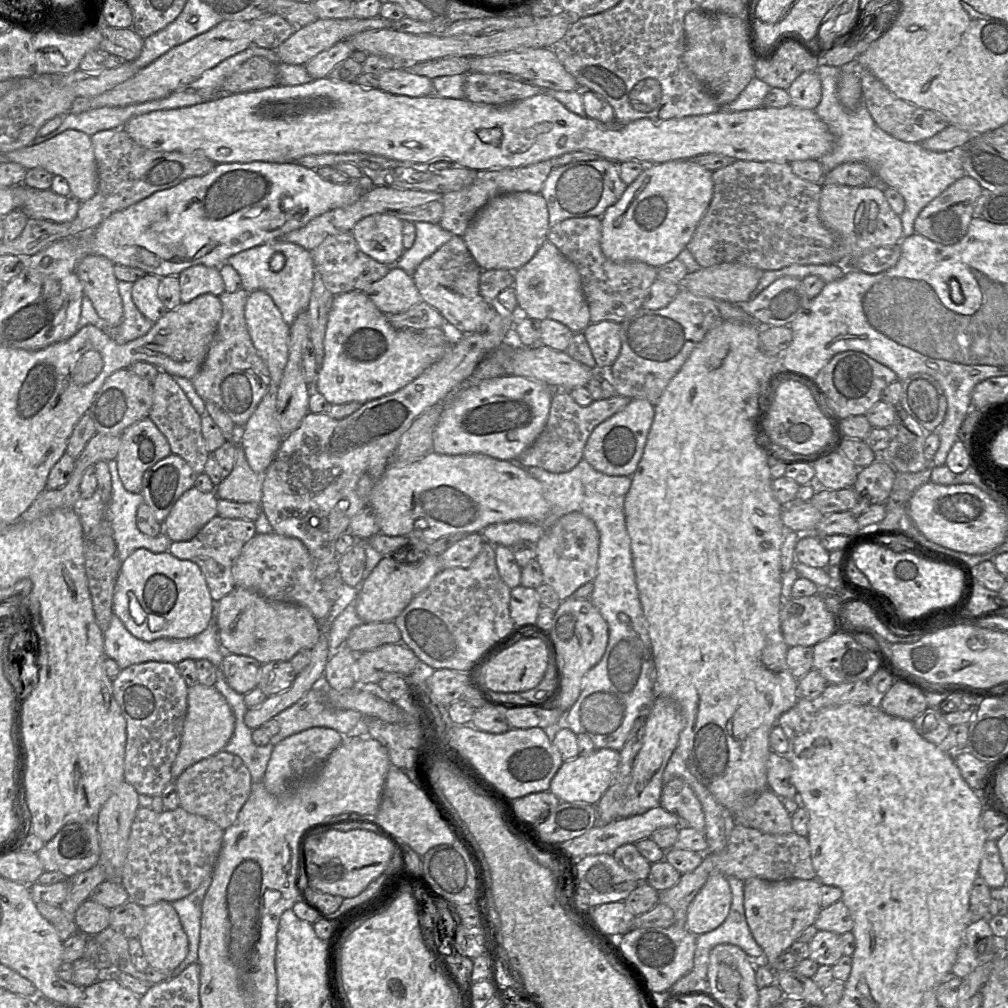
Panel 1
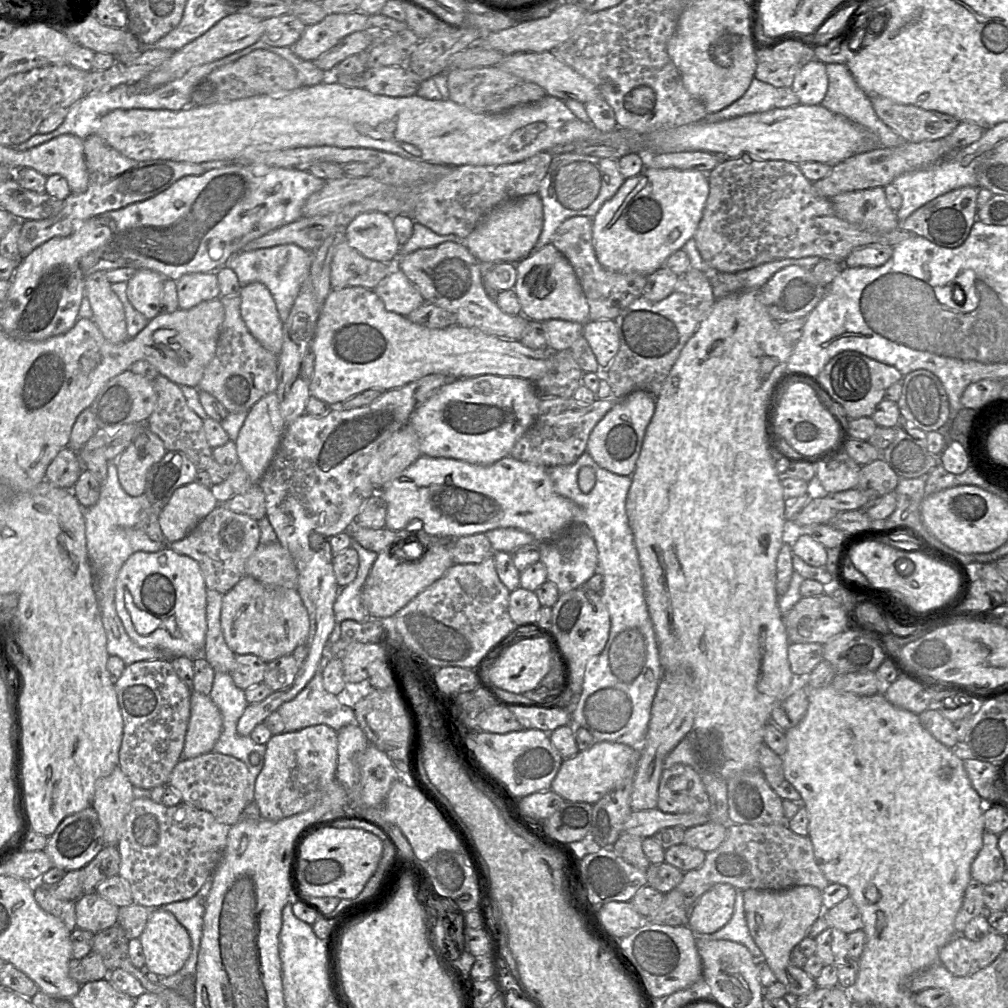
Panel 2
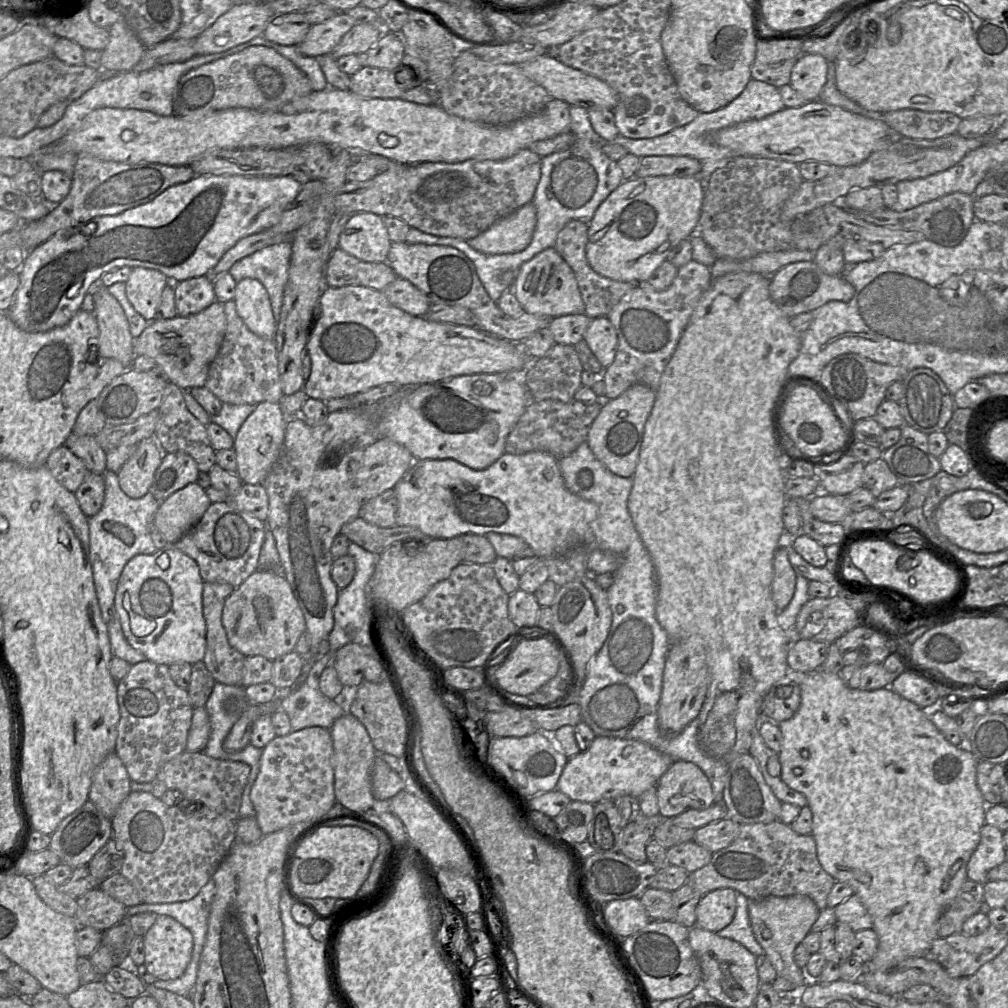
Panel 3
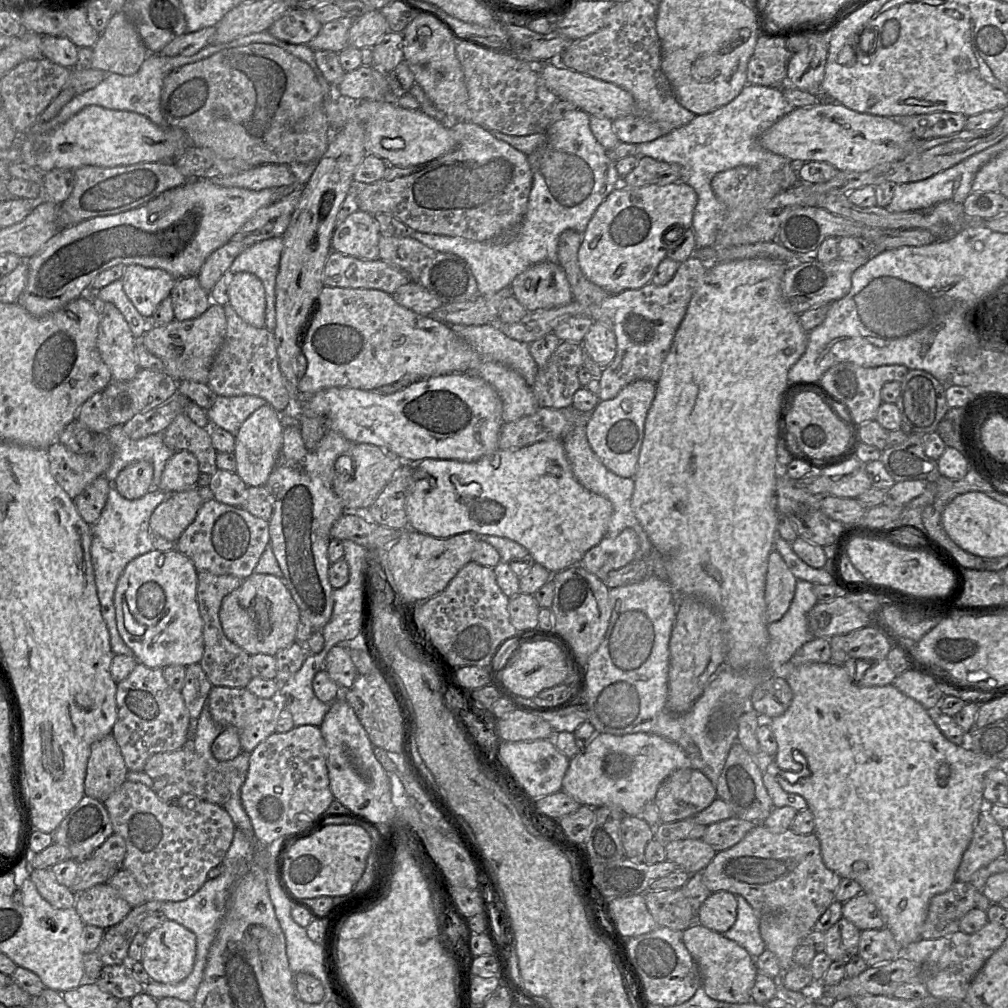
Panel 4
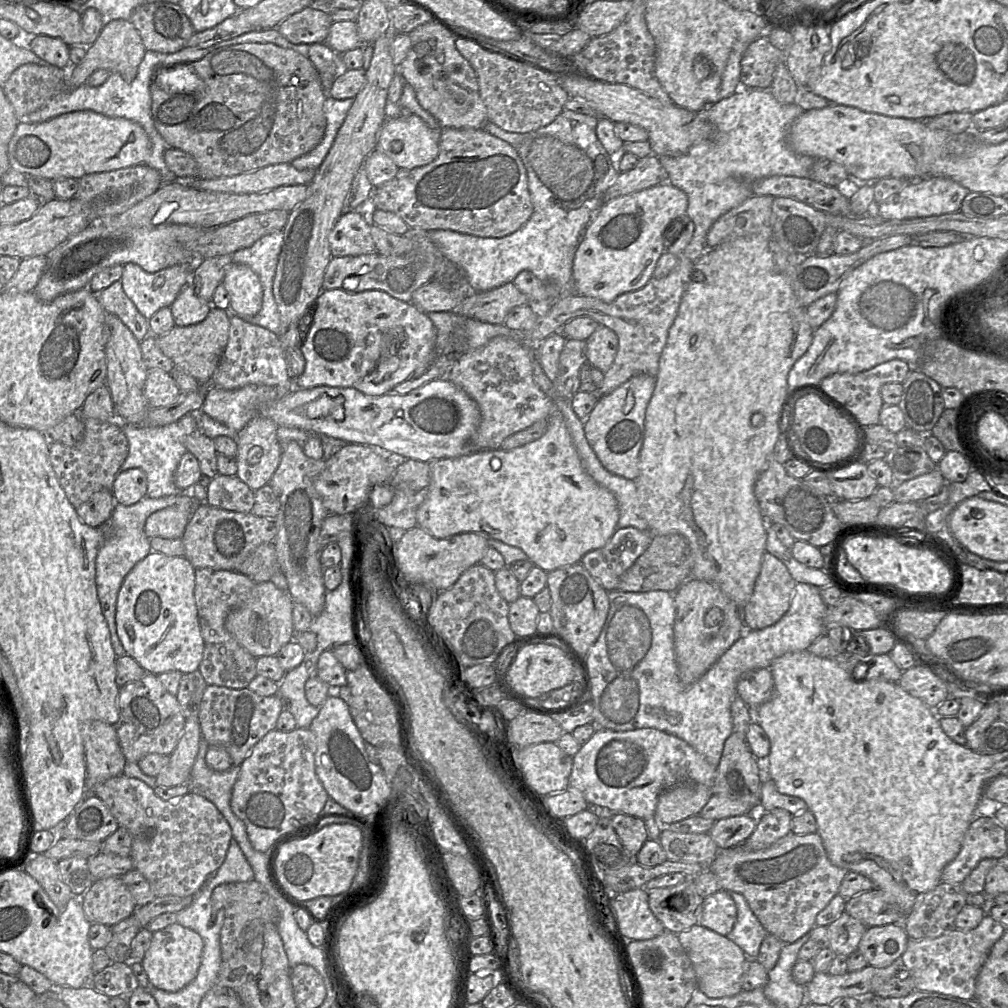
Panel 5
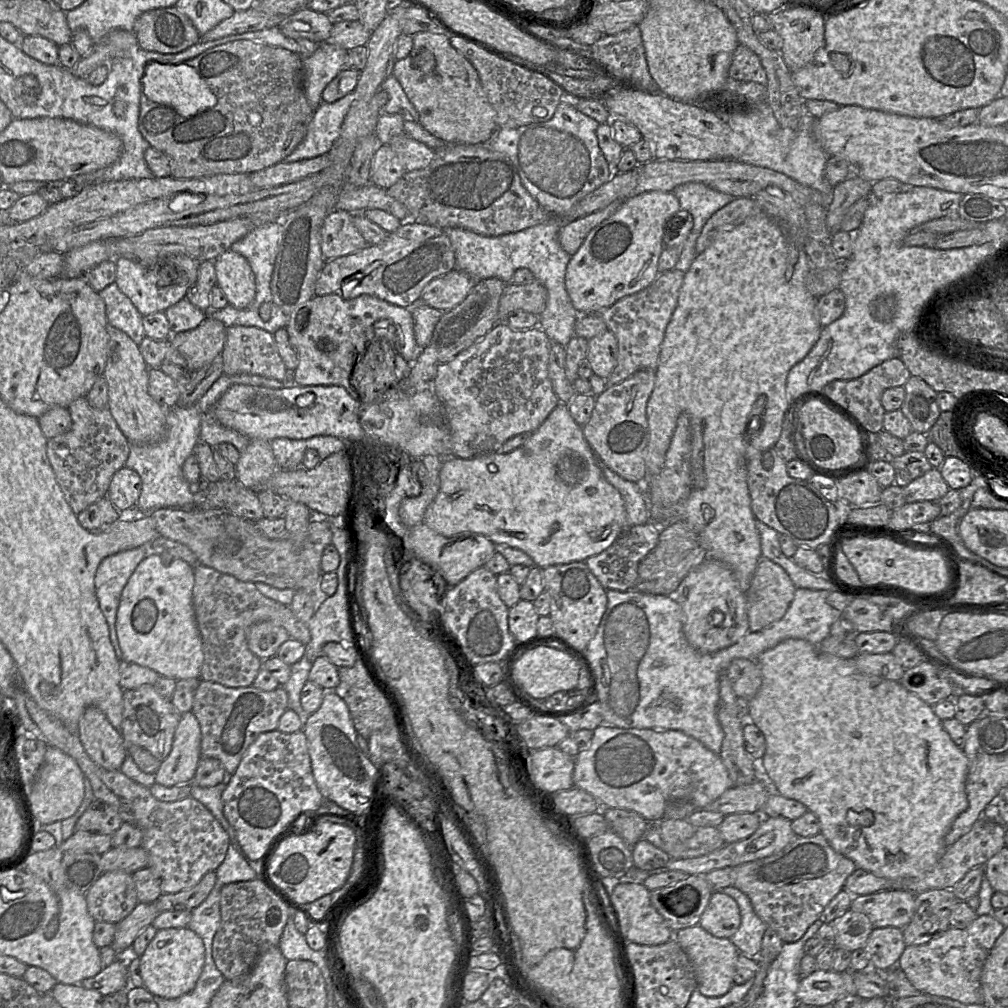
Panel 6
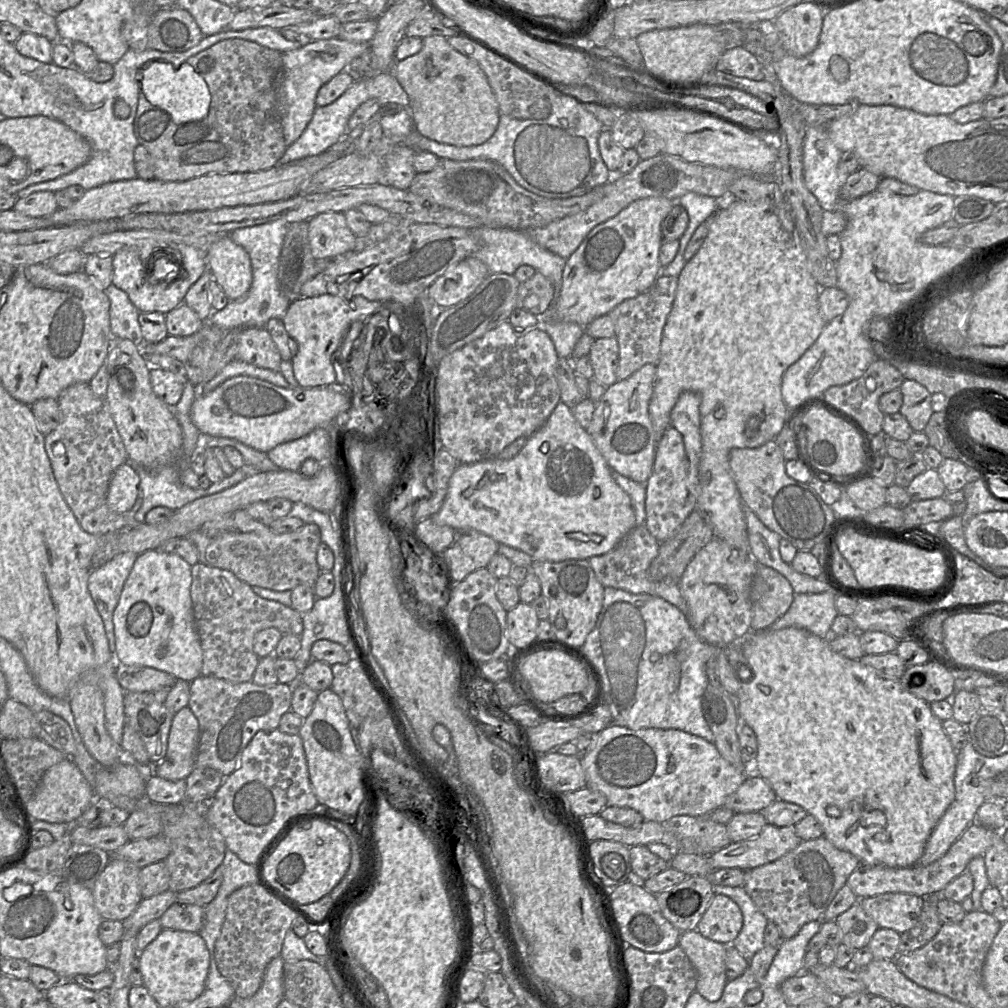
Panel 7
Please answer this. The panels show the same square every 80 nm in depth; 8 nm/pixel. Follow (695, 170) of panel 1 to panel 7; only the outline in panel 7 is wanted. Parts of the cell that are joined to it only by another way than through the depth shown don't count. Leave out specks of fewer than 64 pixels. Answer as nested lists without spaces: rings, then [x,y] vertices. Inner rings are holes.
[[[664,197],[638,199],[613,218],[594,227],[577,250],[566,259],[561,292],[547,311],[547,318],[575,322],[585,327],[595,318],[608,314],[624,300],[634,298],[648,290],[662,270],[659,262],[662,245],[661,223],[675,203],[676,201]]]

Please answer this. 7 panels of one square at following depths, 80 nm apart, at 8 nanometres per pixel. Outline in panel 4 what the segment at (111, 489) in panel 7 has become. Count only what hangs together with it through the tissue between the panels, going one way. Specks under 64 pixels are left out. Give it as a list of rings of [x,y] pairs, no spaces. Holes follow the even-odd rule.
[[[138,461],[120,471],[111,483],[124,498],[136,500],[153,487],[153,474],[153,466],[150,462]]]

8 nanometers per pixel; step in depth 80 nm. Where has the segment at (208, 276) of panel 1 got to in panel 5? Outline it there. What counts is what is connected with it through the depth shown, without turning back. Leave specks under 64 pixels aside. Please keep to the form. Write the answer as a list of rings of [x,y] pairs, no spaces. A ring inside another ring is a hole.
[[[189,283],[178,294],[170,309],[175,325],[183,327],[203,321],[211,307],[211,303],[205,302],[197,296],[193,286]]]

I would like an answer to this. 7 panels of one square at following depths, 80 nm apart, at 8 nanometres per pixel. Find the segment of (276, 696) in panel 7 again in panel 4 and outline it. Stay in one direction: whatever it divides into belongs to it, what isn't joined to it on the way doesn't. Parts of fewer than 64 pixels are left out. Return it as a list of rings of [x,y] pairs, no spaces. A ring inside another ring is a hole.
[[[212,686],[208,694],[207,707],[213,720],[222,728],[234,727],[240,738],[242,751],[250,753],[255,747],[275,732],[278,712],[281,709],[278,699],[260,698],[246,687],[231,688]]]

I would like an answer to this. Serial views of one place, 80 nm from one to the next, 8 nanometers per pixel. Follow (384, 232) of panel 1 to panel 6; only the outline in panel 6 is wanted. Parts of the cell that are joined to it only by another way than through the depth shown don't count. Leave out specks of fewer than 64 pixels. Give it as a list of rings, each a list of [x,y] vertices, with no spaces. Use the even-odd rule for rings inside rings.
[[[333,210],[324,220],[321,229],[321,250],[331,260],[366,248],[369,244],[355,227],[354,213]]]

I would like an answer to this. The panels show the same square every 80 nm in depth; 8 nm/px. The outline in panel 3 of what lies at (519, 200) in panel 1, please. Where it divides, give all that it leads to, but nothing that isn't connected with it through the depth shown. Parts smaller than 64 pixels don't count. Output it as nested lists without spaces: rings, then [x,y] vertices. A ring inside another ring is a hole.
[[[529,202],[467,241],[472,248],[485,254],[516,253],[531,243],[536,224],[537,209]]]

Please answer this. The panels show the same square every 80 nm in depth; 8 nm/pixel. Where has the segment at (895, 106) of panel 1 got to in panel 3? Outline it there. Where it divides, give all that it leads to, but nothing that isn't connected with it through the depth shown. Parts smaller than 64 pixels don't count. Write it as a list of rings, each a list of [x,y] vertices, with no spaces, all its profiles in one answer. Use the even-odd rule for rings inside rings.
[[[916,109],[890,111],[880,118],[897,137],[934,140],[954,134],[962,119],[950,112],[925,112]]]

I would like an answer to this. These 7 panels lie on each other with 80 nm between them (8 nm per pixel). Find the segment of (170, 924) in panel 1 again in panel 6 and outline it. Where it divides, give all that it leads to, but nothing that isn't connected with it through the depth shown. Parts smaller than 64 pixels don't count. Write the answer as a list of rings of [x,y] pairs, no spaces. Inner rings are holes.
[[[189,929],[158,930],[140,956],[140,971],[144,986],[154,996],[178,998],[194,989],[204,967],[205,946],[201,937]]]

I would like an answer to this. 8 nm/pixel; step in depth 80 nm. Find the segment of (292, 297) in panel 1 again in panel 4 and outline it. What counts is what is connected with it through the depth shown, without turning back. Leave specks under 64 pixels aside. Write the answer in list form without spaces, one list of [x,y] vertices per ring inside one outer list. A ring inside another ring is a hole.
[[[283,238],[262,240],[246,248],[231,264],[228,275],[249,272],[258,277],[265,288],[265,328],[276,328],[275,285],[283,251]]]

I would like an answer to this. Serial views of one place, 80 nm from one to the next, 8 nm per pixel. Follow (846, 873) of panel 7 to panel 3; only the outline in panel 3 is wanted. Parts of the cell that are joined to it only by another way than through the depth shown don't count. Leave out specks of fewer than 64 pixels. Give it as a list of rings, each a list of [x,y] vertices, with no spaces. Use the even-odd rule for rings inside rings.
[[[779,820],[740,825],[733,842],[713,853],[710,862],[689,873],[686,881],[701,897],[718,888],[731,888],[742,893],[748,900],[760,900],[768,896],[806,895],[820,911],[827,908],[827,897],[835,882],[818,861],[813,836],[800,835],[790,825]]]

